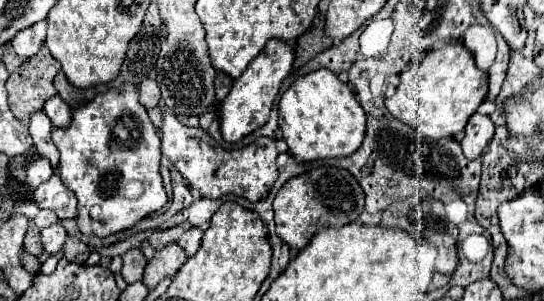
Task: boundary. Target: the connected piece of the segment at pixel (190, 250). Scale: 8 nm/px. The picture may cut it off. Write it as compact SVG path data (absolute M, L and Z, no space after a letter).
M189 229L189 231L185 231L181 237L179 237L179 245L183 247L183 251L191 257L197 249L199 249L199 243L201 243L201 237L203 237L203 233L199 231L199 229Z

